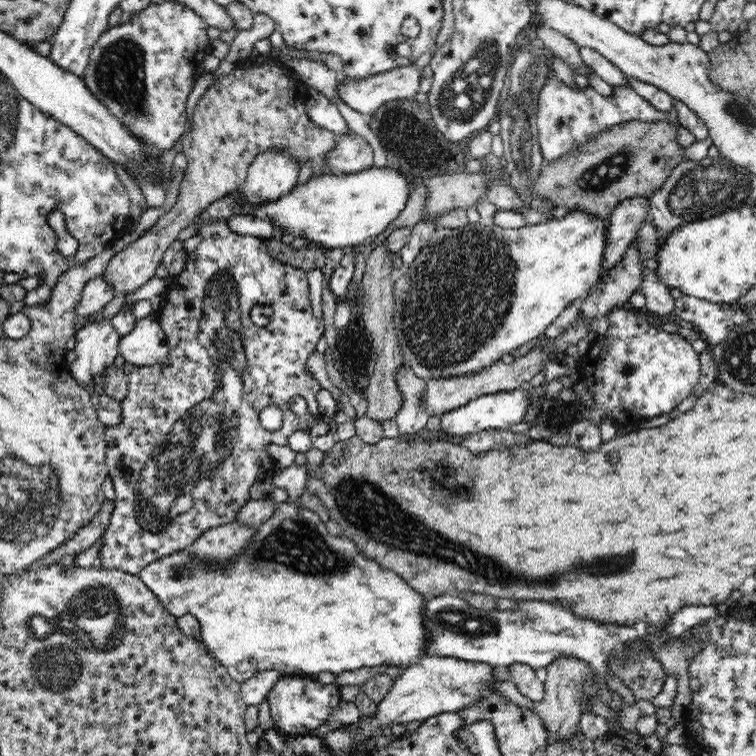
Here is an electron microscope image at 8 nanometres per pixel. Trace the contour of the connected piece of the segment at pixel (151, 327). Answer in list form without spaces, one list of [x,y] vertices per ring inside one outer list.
[[[156,314],[137,320],[134,328],[126,336],[121,336],[118,353],[135,368],[169,362],[166,333],[162,331]]]

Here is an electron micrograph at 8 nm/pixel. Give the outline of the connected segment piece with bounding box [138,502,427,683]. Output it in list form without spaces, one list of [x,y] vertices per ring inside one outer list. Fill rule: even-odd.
[[[280,503],[276,505],[272,516],[265,520],[254,533],[249,545],[233,560],[226,561],[217,567],[208,565],[206,561],[190,555],[187,550],[172,553],[170,556],[163,556],[151,562],[138,573],[140,580],[157,596],[157,599],[167,608],[169,614],[174,618],[180,618],[184,614],[191,614],[199,622],[199,641],[209,650],[228,672],[229,675],[239,683],[252,678],[262,670],[279,670],[283,675],[313,676],[320,672],[331,672],[334,675],[348,671],[355,671],[364,667],[374,668],[384,666],[388,668],[406,668],[408,664],[424,656],[427,645],[427,630],[423,623],[423,608],[425,600],[420,593],[416,594],[400,576],[394,572],[380,570],[380,566],[372,560],[366,560],[358,548],[350,540],[342,540],[336,536],[330,536],[326,530],[326,524],[314,511],[306,508],[299,508],[294,504]]]

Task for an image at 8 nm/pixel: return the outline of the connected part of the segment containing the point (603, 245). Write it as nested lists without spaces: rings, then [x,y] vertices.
[[[584,211],[561,212],[554,220],[542,224],[527,224],[522,228],[508,229],[493,226],[469,224],[462,228],[437,228],[422,248],[418,257],[409,265],[407,271],[396,282],[394,288],[394,326],[400,340],[400,350],[404,356],[404,366],[410,368],[416,376],[427,379],[448,378],[471,375],[501,361],[503,354],[511,354],[525,343],[535,342],[538,336],[556,320],[572,303],[579,303],[596,286],[602,274],[604,252],[607,248],[606,220],[589,216]]]

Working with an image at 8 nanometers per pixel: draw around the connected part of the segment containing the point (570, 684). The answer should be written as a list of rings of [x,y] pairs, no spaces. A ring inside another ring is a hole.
[[[558,657],[546,668],[545,696],[530,708],[543,721],[549,733],[550,743],[556,740],[566,742],[580,732],[580,724],[576,724],[576,657]]]

